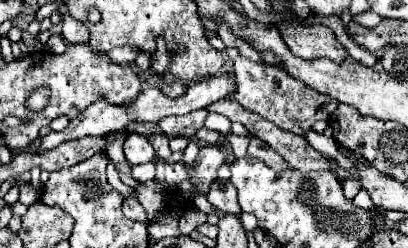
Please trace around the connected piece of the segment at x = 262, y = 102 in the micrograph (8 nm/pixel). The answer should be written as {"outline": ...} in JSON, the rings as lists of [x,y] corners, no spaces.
{"outline":[[[239,56],[235,60],[235,80],[237,80],[237,90],[235,90],[233,98],[243,108],[259,114],[261,118],[273,122],[281,130],[287,130],[293,134],[309,132],[315,122],[327,120],[339,104],[335,98],[323,96],[317,90],[309,88],[305,82],[295,80],[283,68],[259,64],[259,62],[253,62],[243,56]]]}

